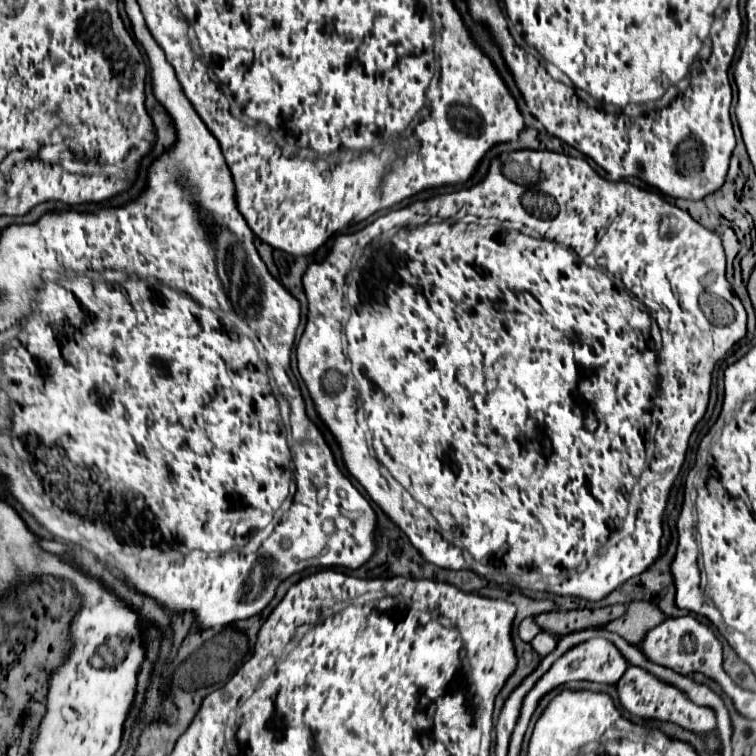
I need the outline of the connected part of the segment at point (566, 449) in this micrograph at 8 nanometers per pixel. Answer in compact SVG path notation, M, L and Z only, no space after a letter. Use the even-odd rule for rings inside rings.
M519 150L519 152L511 152L511 154L503 154L503 156L499 156L499 158L495 158L495 160L493 160L493 164L491 164L491 168L489 168L489 174L487 174L487 176L485 176L485 178L483 178L483 180L481 180L481 182L479 182L479 184L477 184L477 186L473 186L473 188L466 188L466 189L462 189L462 190L459 190L459 192L453 192L453 194L442 194L442 195L436 195L436 196L434 196L434 197L431 197L431 198L429 198L429 199L426 199L426 200L425 200L425 201L422 201L422 200L418 200L418 201L415 201L415 202L413 202L413 203L412 203L412 204L410 204L410 205L408 205L408 206L406 206L406 207L404 207L404 208L402 208L402 209L398 209L398 210L391 210L391 211L390 211L390 212L389 212L389 213L387 213L387 214L385 214L385 215L384 215L384 216L381 216L381 217L379 217L379 218L377 218L377 220L375 220L375 221L374 221L374 222L372 222L372 223L371 223L371 224L369 224L369 225L368 225L368 226L366 226L366 227L365 227L365 228L363 228L363 229L361 229L361 230L359 230L359 231L357 231L357 232L354 232L354 233L349 233L349 234L338 234L338 235L337 235L337 236L336 236L336 237L335 237L335 239L334 239L334 243L333 243L333 250L331 250L331 254L329 254L329 256L327 256L327 258L325 258L325 260L323 260L323 262L321 262L321 264L311 264L311 266L309 266L309 268L307 268L307 272L305 272L305 274L303 274L303 288L305 288L305 294L307 294L307 300L309 300L309 314L307 314L307 326L305 326L305 332L303 332L303 336L301 336L301 342L299 342L299 346L297 346L297 360L299 360L299 372L301 372L301 376L303 376L303 380L305 380L305 384L307 384L307 390L339 390L339 392L341 392L341 396L315 396L315 404L317 404L317 412L319 412L319 416L321 416L321 418L323 418L323 422L325 422L325 424L327 424L327 426L329 426L329 430L331 430L331 432L333 432L333 436L335 436L335 438L337 438L337 442L339 442L339 446L341 446L341 450L343 450L343 458L345 458L345 466L347 466L347 470L349 470L349 472L351 472L351 474L353 474L353 476L355 476L355 478L357 478L357 480L359 480L359 482L361 482L361 486L363 486L363 488L365 488L365 490L367 490L367 492L369 492L369 496L371 496L371 500L373 500L373 502L375 502L375 504L379 504L379 508L381 508L381 510L383 510L383 512L385 512L385 514L387 514L387 516L389 516L389 518L391 518L391 520L393 520L393 522L395 522L395 524L397 524L397 526L399 526L399 528L401 528L401 530L403 530L403 532L405 532L405 534L407 534L407 536L409 536L409 540L411 540L411 544L413 544L413 546L415 546L415 548L417 548L417 550L419 550L419 552L421 552L421 556L423 556L423 558L425 558L425 560L427 560L427 562L431 562L431 564L435 564L435 566L439 566L439 568L449 568L449 570L465 570L465 568L467 568L467 570L471 570L471 564L469 564L469 562L467 562L467 556L469 556L469 558L473 558L473 564L475 564L475 562L483 562L483 564L493 564L493 566L497 566L497 568L499 568L499 570L501 570L501 572L503 572L503 574L527 574L527 572L539 572L539 574L543 574L543 576L561 576L561 578L565 578L565 580L563 580L563 582L559 582L559 584L551 584L551 586L549 586L549 584L545 584L545 582L541 582L541 580L539 580L539 582L535 582L535 584L525 584L525 582L523 582L523 584L521 584L521 582L519 582L519 586L523 586L523 588L533 588L533 590L547 590L547 592L553 592L553 594L559 594L559 596L579 596L579 598L585 598L585 600L601 600L601 598L605 598L605 596L607 596L607 594L609 594L609 592L613 592L613 590L615 590L615 588L617 588L617 586L621 586L621 584L623 584L623 582L625 582L625 580L629 580L629 578L633 578L633 576L637 576L637 574L641 574L641 572L645 572L645 570L647 570L647 568L649 568L649 566L651 566L651 564L653 564L653 562L655 562L655 560L657 560L657 558L659 558L659 538L661 538L661 514L663 514L663 510L665 510L665 508L663 508L663 506L665 506L665 502L667 502L667 496L669 496L669 490L671 490L671 486L673 486L673 480L675 480L675 478L677 478L677 474L679 474L679 470L681 470L681 466L683 466L683 460L685 460L685 452L687 452L687 442L689 442L689 436L691 436L691 432L693 432L693 428L695 428L695 424L697 424L697 422L699 422L699 420L701 420L701 418L703 418L703 414L705 414L705 410L707 410L707 402L709 402L709 388L711 388L711 372L713 372L713 366L715 366L715 364L717 364L717 360L721 360L721 358L725 358L725 354L727 354L727 350L729 350L729 348L731 348L731 346L733 346L733 344L735 344L735 342L737 342L737 340L741 340L741 338L743 338L743 336L745 336L745 324L747 324L747 314L745 314L745 308L743 308L743 304L741 304L741 300L739 300L739 298L737 298L737 296L735 296L735 294L733 294L733 290L731 290L731 286L729 286L729 282L727 282L727 278L725 278L725 252L723 252L723 246L721 246L721 238L719 238L719 236L717 236L717 234L715 234L715 232L711 232L711 230L707 230L707 228L703 228L703 226L701 226L701 224L699 224L699 222L695 222L695 220L693 220L693 218L691 218L691 216L689 216L689 214L687 214L687 212L685 212L685 210L681 210L681 208L677 208L677 206L675 206L675 204L669 204L669 202L667 202L667 200L665 200L665 198L663 198L663 196L661 196L661 194L657 194L657 192L649 192L649 190L643 190L643 188L637 188L637 186L633 186L633 184L629 184L629 182L623 182L623 180L621 180L621 182L611 182L611 180L605 180L605 178L603 178L603 176L599 176L599 174L597 174L597 172L595 172L595 170L593 170L593 168L591 168L591 166L589 166L589 164L587 164L587 162L585 162L585 160L583 160L583 158L581 158L581 156L579 156L579 158L573 158L573 156L567 156L567 154L559 154L559 152L547 152L547 150L543 150L543 152L539 152L539 150ZM467 214L473 214L473 216L479 216L479 218L497 218L497 220L508 220L508 221L503 221L503 222L501 222L501 223L502 223L502 229L503 229L503 230L501 230L501 228L499 228L499 226L479 226L479 224L465 224L465 222L461 222L461 218L463 218L463 216L467 216ZM433 218L435 218L435 220L437 220L437 224L431 224L431 222L425 222L425 220L433 220ZM576 254L577 254L577 256L579 256L579 258L583 258L583 256L585 256L585 254L589 254L589 255L590 255L590 254L592 254L592 255L594 255L594 257L595 257L595 258L596 258L596 261L597 261L597 266L596 266L596 267L589 267L589 266L585 266L585 264L583 264L583 262L582 262L582 260L583 260L583 259L581 259L581 260L580 260L580 259L579 259L579 258L578 258L578 257L577 257L577 256L576 256ZM352 260L353 260L353 286L355 286L355 290L353 290L353 292L351 292L351 300L349 300L349 302L351 302L351 318L349 318L349 304L347 304L347 300L345 300L345 299L346 299L346 297L345 297L345 296L347 296L347 292L348 292L348 290L347 290L347 289L348 289L348 284L347 284L347 283L346 283L346 281L345 281L345 277L346 277L346 275L348 275L348 273L349 273L349 272L350 272L350 270L351 270L351 268L352 268ZM604 268L607 268L607 270L609 270L609 272L611 272L611 274L613 274L613 276L617 276L617 278L619 278L619 280L623 280L623 284L625 284L625 286L627 286L627 288L629 288L629 290L633 290L633 292L635 292L635 296L637 296L637 298L639 298L639 300L641 300L641 302L643 302L643 304L645 304L645 306L647 306L647 308L645 308L645 306L641 306L641 302L639 302L639 300L637 300L637 298L633 298L633 296L631 296L631 294L629 294L629 292L627 292L627 290L621 290L621 292L619 292L619 290L617 290L617 288L615 288L615 286L613 286L613 280L612 280L612 279L611 279L611 277L610 277L610 274L609 274L609 272L608 272L608 271L607 271L607 270L606 270L606 269L604 269ZM647 310L649 310L649 312L651 312L651 318L653 318L653 320L655 320L655 322L657 322L657 324L659 324L659 328L661 328L661 336L663 336L663 346L661 346L661 350L659 350L659 354L657 354L657 358L655 358L655 352L653 352L653 348L651 348L651 350L649 350L649 344L651 344L651 340L649 340L649 326L651 326L651 322L649 322L649 320L651 320L651 318L649 318L649 312L647 312ZM345 320L347 320L347 324L351 324L351 342L347 342L347 344L349 344L349 346L347 346L347 348L349 348L349 356L345 356ZM349 358L351 358L351 362L352 362L352 373L353 373L353 376L354 376L354 379L355 379L355 380L357 380L357 384L353 384L353 376L349 376L349 368L351 368L351 364L349 364ZM655 406L657 406L657 408L659 408L659 410L661 410L661 414L659 414L659 418L657 418L657 420L659 420L659 428L657 428L657 434L655 434L655 454L653 454L653 459L652 459L652 460L651 460L651 461L650 461L650 463L649 463L649 466L648 466L648 468L647 468L647 469L646 469L646 470L645 470L645 471L644 471L644 472L643 472L643 466L645 466L645 434L647 434L647 428L649 428L649 424L651 424L651 410L653 410L653 408L655 408ZM639 476L641 476L641 477L640 477L640 479L639 479L639 480L638 480L638 486L639 486L639 489L640 489L640 502L639 502L639 505L638 505L638 512L637 512L637 514L636 514L636 516L635 516L635 518L633 518L633 534L631 534L631 536L627 536L627 538L623 538L623 540L619 540L619 542L617 542L617 544L615 544L615 546L609 546L609 548L605 548L605 542L607 542L607 536L609 536L609 534L611 534L611 532L615 532L615 530L619 530L619 526L621 526L621 524L623 524L623 520L625 520L625 516L627 516L627 504L629 504L629 492L631 492L631 488L633 488L633 484L635 484L635 482L637 482L637 478L639 478ZM445 536L451 536L451 538L453 538L453 542L455 542L455 544L453 544L453 542L449 542L449 540L445 540Z

